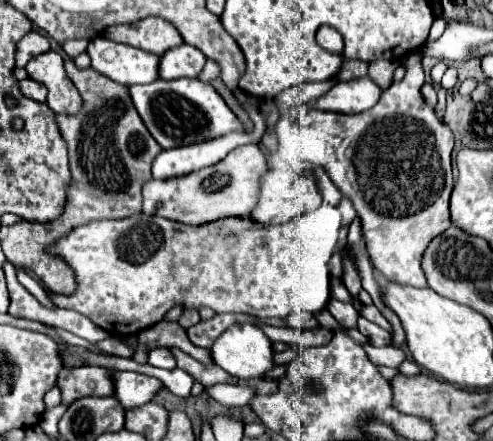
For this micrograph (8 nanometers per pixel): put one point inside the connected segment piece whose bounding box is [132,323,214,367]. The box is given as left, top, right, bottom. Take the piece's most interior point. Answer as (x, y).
(164, 334)

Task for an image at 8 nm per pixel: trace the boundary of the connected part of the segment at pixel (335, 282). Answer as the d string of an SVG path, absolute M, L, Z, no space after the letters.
M331 277L330 279L330 292L334 299L338 299L343 302L350 302L351 295L344 286L340 278Z

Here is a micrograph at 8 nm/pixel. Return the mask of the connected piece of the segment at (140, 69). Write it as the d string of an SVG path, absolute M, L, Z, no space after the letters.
M100 37L89 42L88 55L98 73L126 87L158 79L160 57L154 53Z

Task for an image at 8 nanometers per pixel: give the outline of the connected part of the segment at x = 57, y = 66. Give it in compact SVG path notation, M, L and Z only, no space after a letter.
M46 51L36 55L26 65L26 71L30 79L42 83L48 89L48 105L52 111L62 115L76 115L76 111L80 111L84 105L78 89L64 71L64 59L60 53Z

